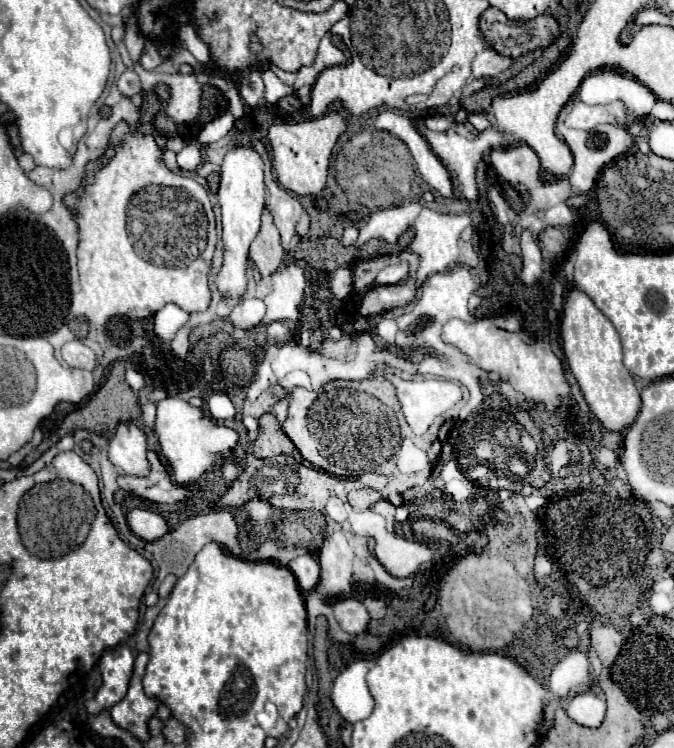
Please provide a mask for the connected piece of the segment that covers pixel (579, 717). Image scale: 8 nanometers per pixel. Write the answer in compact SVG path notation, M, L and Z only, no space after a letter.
M582 692L582 694L578 694L578 696L568 700L566 714L580 726L596 728L604 720L606 704L604 704L604 698L600 694L596 694L596 692Z

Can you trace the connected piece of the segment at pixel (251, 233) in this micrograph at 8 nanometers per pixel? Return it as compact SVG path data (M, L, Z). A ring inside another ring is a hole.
M234 146L228 150L220 170L220 190L218 202L222 208L222 240L224 240L224 266L216 278L222 294L238 296L246 288L246 262L248 248L260 230L260 216L264 210L264 162L262 156L250 146Z

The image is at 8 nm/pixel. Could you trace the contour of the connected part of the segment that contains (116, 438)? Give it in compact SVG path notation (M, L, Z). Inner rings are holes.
M118 422L112 428L108 444L108 460L126 476L148 476L150 462L146 458L146 432L136 422Z

